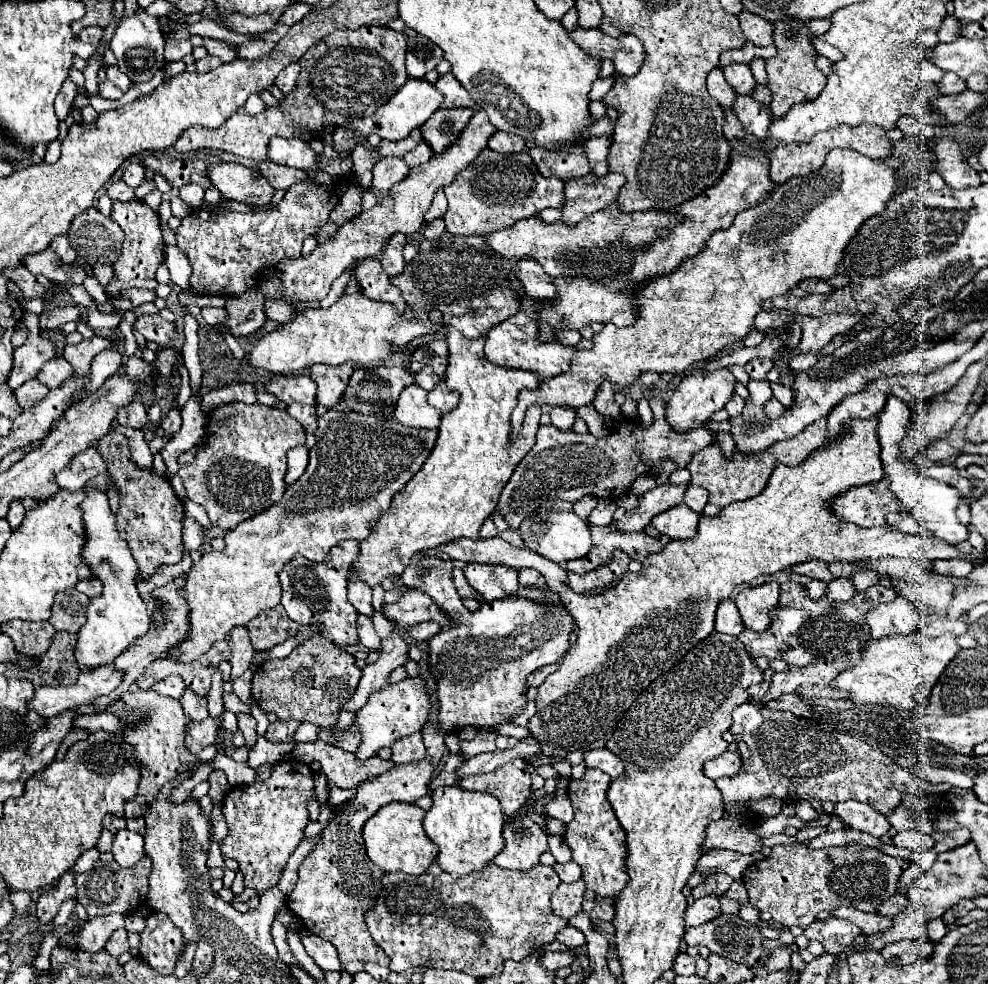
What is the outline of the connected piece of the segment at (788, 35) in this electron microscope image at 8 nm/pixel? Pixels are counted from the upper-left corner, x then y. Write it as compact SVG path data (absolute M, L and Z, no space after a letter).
M781 20L775 26L773 38L777 46L777 56L765 60L765 70L767 70L767 88L773 94L773 100L769 104L773 118L783 116L793 102L805 102L813 100L819 96L819 92L825 88L825 74L817 70L815 66L815 50L811 46L811 34L807 32L807 24L801 20Z

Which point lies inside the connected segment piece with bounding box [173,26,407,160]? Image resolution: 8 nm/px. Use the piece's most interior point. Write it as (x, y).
(350, 73)

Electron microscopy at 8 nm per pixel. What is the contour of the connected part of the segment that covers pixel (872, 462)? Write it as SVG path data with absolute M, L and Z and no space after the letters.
M877 416L869 420L853 420L849 434L841 436L831 448L815 450L811 456L799 464L799 466L777 466L769 478L769 484L765 490L751 500L733 502L717 516L705 518L701 516L697 534L689 540L671 540L659 554L649 556L643 562L643 570L633 574L627 572L623 580L619 580L613 588L607 588L601 594L575 594L569 588L565 588L567 572L563 566L541 558L539 554L531 552L529 548L515 548L509 542L505 542L501 536L487 538L487 540L471 540L471 538L457 538L441 546L445 554L449 554L453 560L461 562L479 562L479 564L505 564L515 570L521 568L535 568L539 570L549 590L559 592L563 598L565 608L573 616L579 640L575 646L571 646L561 664L559 670L553 672L545 684L539 686L537 692L537 714L529 718L529 732L539 742L541 752L535 760L535 766L543 764L557 764L567 758L569 752L587 752L595 748L605 748L609 742L609 736L613 736L613 730L617 722L623 718L623 714L631 708L633 700L663 672L671 670L683 656L693 648L699 640L709 636L713 632L713 620L719 600L725 600L731 596L733 588L739 584L747 584L749 580L761 576L761 574L775 574L779 570L785 570L793 564L805 562L805 560L823 560L823 562L835 562L835 560L863 560L863 558L881 558L881 556L899 556L899 558L911 558L919 560L935 560L935 558L961 558L967 562L971 560L971 554L961 552L957 546L937 538L937 536L925 536L925 534L903 534L895 528L861 528L851 522L837 520L829 512L829 500L833 496L861 484L877 482L883 478L883 468L879 460L879 440L877 440Z

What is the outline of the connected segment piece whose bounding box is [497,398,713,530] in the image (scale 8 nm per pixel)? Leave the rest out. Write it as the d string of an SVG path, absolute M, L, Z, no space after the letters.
M651 398L653 424L641 426L639 422L625 420L609 434L597 438L591 432L577 434L573 430L559 430L553 424L541 426L537 432L537 442L531 452L519 462L511 480L505 484L497 510L505 518L511 530L517 530L525 514L535 510L541 498L559 498L567 502L577 502L583 496L597 496L601 500L615 500L629 492L635 478L651 474L655 466L663 460L675 462L677 468L685 468L691 456L709 446L713 436L705 426L691 428L687 432L677 432L669 428L665 418L667 402Z

